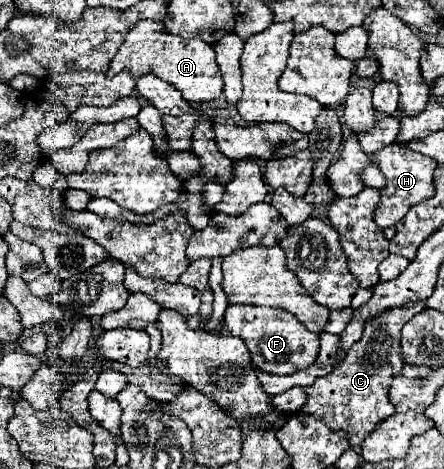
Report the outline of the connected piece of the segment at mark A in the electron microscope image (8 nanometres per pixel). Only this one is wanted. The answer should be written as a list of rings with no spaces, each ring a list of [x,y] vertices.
[[[138,21],[138,25],[130,29],[122,47],[114,55],[106,75],[112,77],[122,69],[128,69],[134,77],[140,77],[142,73],[158,75],[160,79],[174,85],[188,103],[216,99],[220,97],[224,87],[212,45],[198,37],[184,39],[178,35],[166,35],[164,25],[160,21]]]

